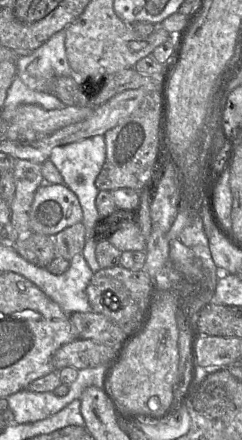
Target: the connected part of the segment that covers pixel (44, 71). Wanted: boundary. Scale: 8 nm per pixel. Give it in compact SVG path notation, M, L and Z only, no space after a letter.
M66 30L50 37L33 53L19 57L16 61L16 75L30 89L47 92L47 81L53 77L75 76L65 49Z

